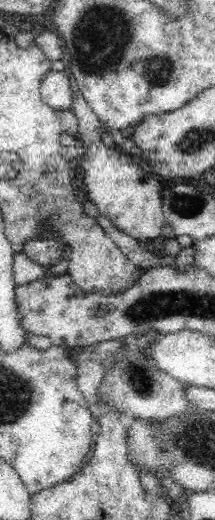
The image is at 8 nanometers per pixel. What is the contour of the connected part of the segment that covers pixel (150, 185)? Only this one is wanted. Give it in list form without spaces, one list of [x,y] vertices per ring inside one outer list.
[[[72,91],[71,101],[70,110],[74,112],[78,123],[77,137],[84,148],[80,170],[88,198],[98,207],[101,216],[137,241],[160,237],[162,227],[166,224],[163,216],[164,188],[160,186],[160,180],[152,178],[152,174],[139,161],[122,154],[120,148],[106,147],[100,141],[103,124],[79,91]]]

